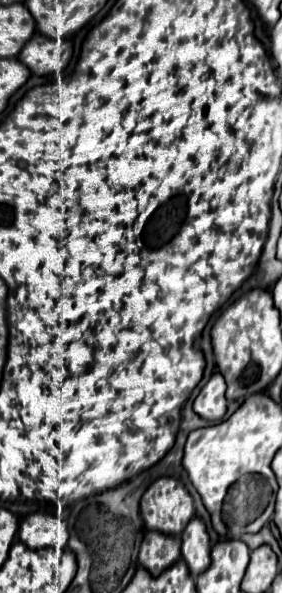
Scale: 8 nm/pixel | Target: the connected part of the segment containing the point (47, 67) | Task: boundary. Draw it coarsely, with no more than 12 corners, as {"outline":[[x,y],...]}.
{"outline":[[35,33],[19,53],[35,75],[63,67],[61,43]]}

